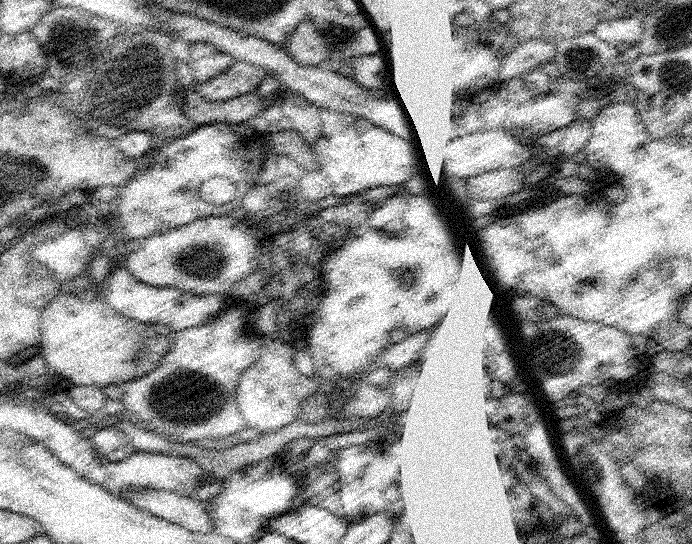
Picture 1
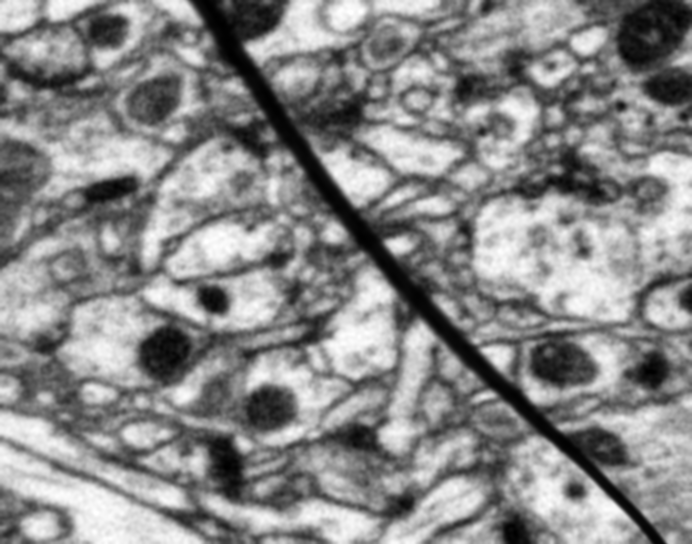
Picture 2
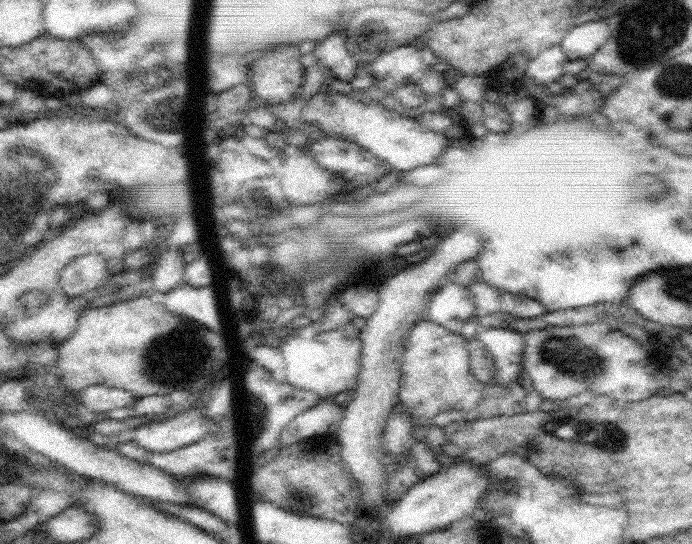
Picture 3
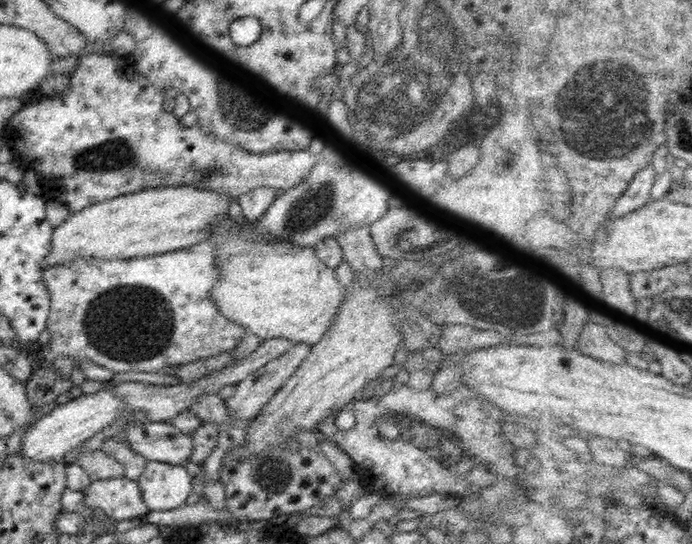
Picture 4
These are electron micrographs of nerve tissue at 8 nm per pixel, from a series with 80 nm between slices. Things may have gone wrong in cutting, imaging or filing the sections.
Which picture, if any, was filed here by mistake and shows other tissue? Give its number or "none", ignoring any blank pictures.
4

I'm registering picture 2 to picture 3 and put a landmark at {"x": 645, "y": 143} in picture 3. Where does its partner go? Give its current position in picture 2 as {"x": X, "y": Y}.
{"x": 647, "y": 148}

